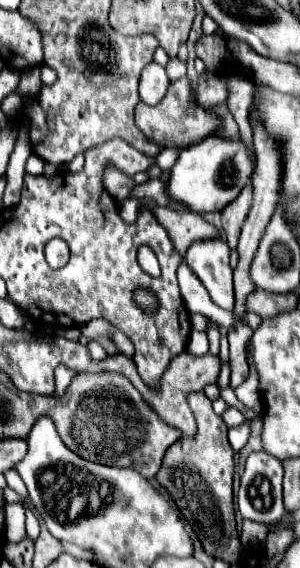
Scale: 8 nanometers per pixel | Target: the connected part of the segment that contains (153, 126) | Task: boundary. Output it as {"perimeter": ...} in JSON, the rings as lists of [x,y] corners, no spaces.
{"perimeter":[[[180,78],[168,86],[168,92],[164,100],[156,106],[148,106],[140,102],[136,106],[136,126],[154,142],[162,146],[180,146],[180,144],[196,144],[204,140],[208,134],[214,134],[214,130],[220,126],[220,120],[214,114],[204,112],[194,100],[188,86],[188,78]]]}

